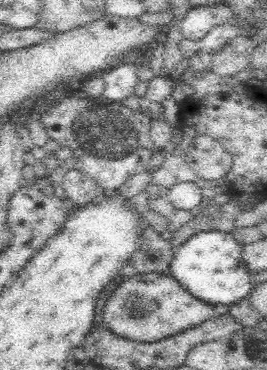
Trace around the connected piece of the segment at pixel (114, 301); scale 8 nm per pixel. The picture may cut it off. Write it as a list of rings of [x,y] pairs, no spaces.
[[[136,273],[132,277],[121,277],[121,283],[107,297],[103,308],[102,323],[107,325],[113,333],[127,339],[139,342],[160,341],[169,338],[174,334],[179,334],[187,329],[198,326],[214,317],[227,315],[231,305],[212,305],[203,302],[195,295],[191,295],[177,279],[171,275],[161,275],[161,273]]]

